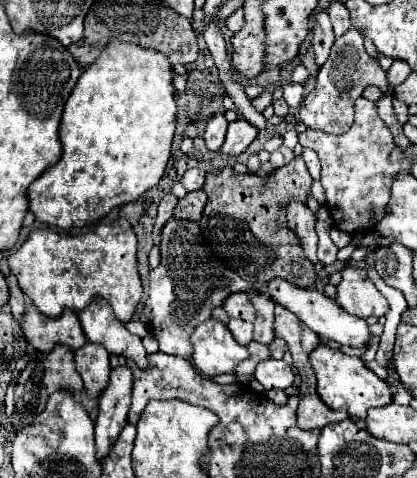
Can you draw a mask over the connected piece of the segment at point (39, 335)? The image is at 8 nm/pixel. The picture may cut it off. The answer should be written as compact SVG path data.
M33 304L27 306L25 318L21 320L25 338L41 352L49 352L55 344L65 344L77 350L87 342L81 322L73 310L63 310L61 316L43 316Z

